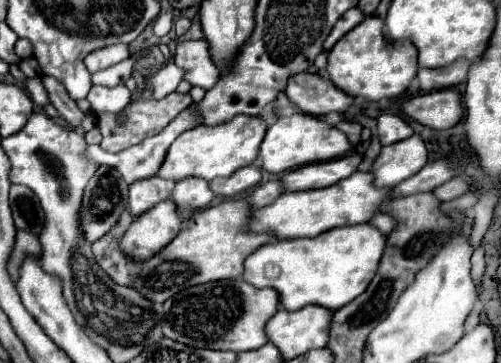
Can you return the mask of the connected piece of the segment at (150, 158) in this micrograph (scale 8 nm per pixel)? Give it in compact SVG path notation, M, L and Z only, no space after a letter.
M192 102L186 110L182 110L182 114L178 114L178 118L174 118L174 122L170 122L170 124L166 126L166 130L162 130L162 134L156 134L154 138L146 138L146 140L140 142L138 146L130 146L130 148L126 148L126 150L122 150L122 152L118 152L118 154L110 154L110 152L102 150L98 144L88 144L86 150L84 150L84 154L86 154L88 160L98 162L100 166L114 166L114 168L122 174L122 178L124 178L128 184L132 184L134 180L142 180L142 178L150 178L150 176L158 174L158 166L162 166L162 158L166 156L166 150L170 148L170 144L172 144L184 130L190 130L190 128L194 128L194 126L198 126L198 124L200 124L198 104Z

